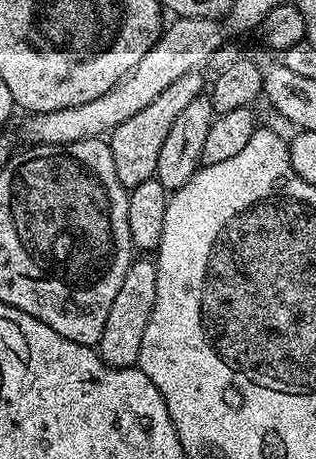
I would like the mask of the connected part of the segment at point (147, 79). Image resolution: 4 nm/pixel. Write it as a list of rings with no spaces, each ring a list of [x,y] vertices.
[[[175,17],[159,35],[159,42],[145,53],[141,63],[133,67],[105,95],[93,99],[93,103],[81,103],[81,107],[61,107],[61,111],[33,113],[23,125],[23,137],[31,145],[64,145],[81,143],[81,139],[103,139],[111,134],[125,119],[133,119],[137,111],[145,111],[165,87],[169,87],[181,75],[202,70],[203,64],[223,45],[222,20],[213,17]]]

